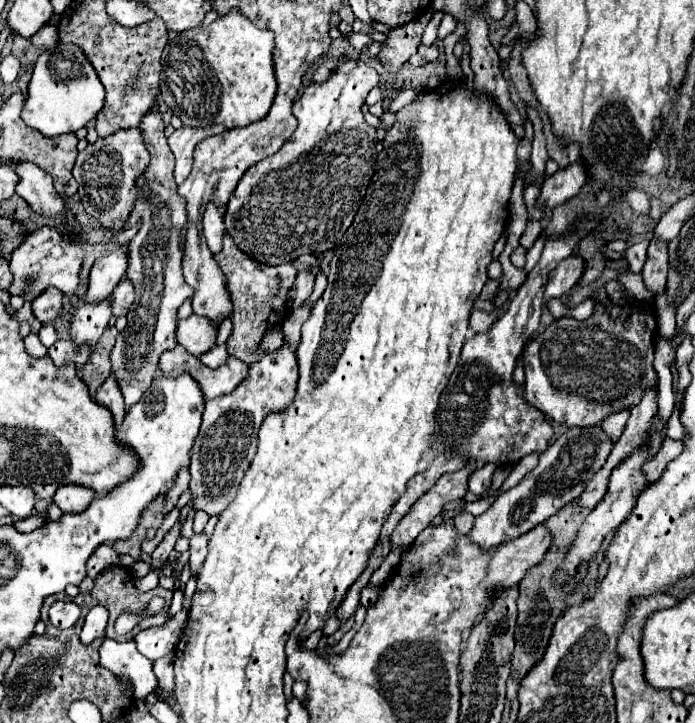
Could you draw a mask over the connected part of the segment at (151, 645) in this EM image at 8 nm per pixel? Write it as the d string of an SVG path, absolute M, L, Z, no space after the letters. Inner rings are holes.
M180 610L164 624L138 632L134 642L144 656L148 656L152 662L156 662L158 658L170 656L176 650L186 622L188 622L188 610Z

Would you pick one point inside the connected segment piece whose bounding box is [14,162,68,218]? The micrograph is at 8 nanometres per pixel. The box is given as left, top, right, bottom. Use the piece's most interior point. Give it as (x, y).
(35, 186)

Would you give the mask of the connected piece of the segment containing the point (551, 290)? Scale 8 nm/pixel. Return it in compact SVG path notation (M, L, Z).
M570 256L558 264L548 276L546 292L544 292L544 302L550 302L552 298L562 298L566 292L570 292L576 282L580 280L584 270L584 262L580 256Z

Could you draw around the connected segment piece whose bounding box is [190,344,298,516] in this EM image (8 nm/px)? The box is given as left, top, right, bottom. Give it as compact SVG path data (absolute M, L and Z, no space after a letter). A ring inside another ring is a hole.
M284 344L276 356L264 356L260 364L252 364L248 380L244 380L236 392L218 396L216 400L206 400L200 434L190 452L190 490L196 510L204 510L212 516L222 514L228 508L238 492L244 472L254 458L258 428L264 416L274 410L284 410L284 406L288 406L296 396L296 384L296 354L290 352L288 344ZM226 444L230 444L230 448L226 448Z

